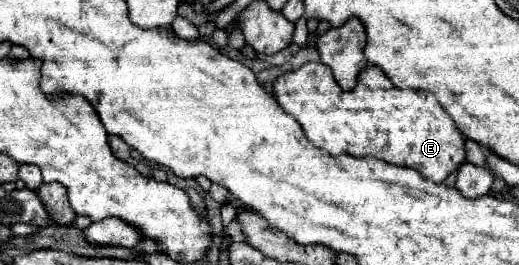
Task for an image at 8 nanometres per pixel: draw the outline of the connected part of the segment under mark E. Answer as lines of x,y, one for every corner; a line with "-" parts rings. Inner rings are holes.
308,62
308,64
300,66
298,70
290,70
276,78
274,98
284,108
284,112
288,112
292,118
298,120
306,138
316,148
326,148
330,154
346,152
352,156
374,156
374,158
384,160
394,166
414,168
424,178
430,178
436,184
442,184
446,180
446,176
466,160
464,136
456,128
452,118
444,112
444,108
438,104
436,96
432,92
402,90
402,88
394,86
378,66
372,66
372,64
368,64
360,72
354,90
346,92
336,84
328,66
324,66
320,62

